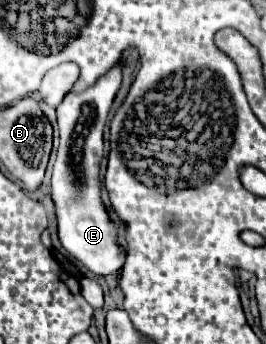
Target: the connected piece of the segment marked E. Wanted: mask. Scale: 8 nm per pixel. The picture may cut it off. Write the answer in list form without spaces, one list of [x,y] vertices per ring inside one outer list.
[[[116,62],[106,74],[100,76],[90,88],[82,92],[70,92],[56,108],[60,146],[52,170],[52,200],[58,218],[58,236],[62,246],[80,260],[92,274],[108,276],[124,266],[126,252],[116,242],[114,222],[108,218],[100,200],[100,160],[104,150],[104,122],[112,100],[122,82],[122,62]]]

